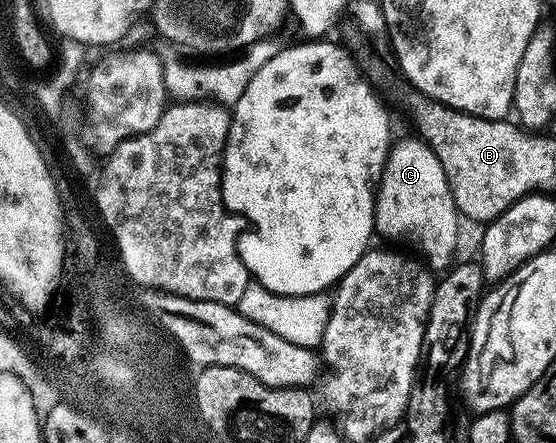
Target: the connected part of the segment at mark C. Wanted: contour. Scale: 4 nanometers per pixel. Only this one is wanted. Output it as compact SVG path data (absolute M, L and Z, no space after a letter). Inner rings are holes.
M396 139L392 143L375 193L375 230L387 239L384 241L406 246L422 257L432 273L442 274L452 267L451 255L459 244L461 217L453 202L445 170L441 170L441 162L437 162L437 154L433 154L423 139L414 139Z

